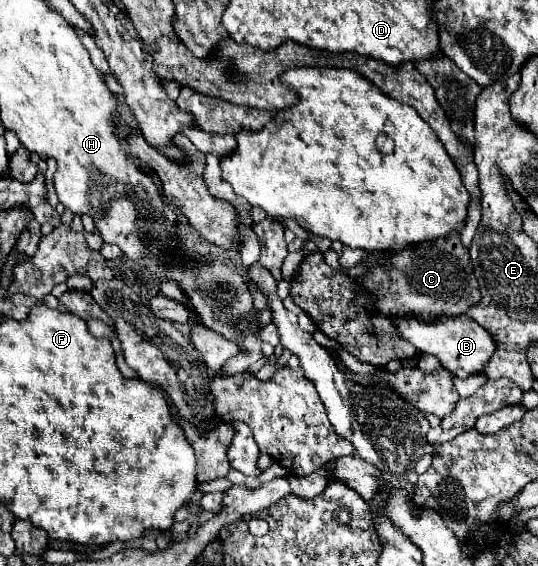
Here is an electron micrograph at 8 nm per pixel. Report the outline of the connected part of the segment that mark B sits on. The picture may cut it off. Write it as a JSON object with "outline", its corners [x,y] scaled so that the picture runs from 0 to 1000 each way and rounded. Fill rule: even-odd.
{"outline":[[[764,557],[738,571],[742,571],[738,574],[742,592],[749,599],[768,606],[783,624],[809,627],[831,655],[838,655],[842,663],[849,663],[857,670],[898,659],[898,652],[905,648],[905,638],[913,638],[913,624],[920,624],[920,599],[913,595],[913,588],[905,588],[890,571],[883,571],[868,557],[857,557],[857,560],[827,560],[823,557],[801,571],[790,571]]]}

